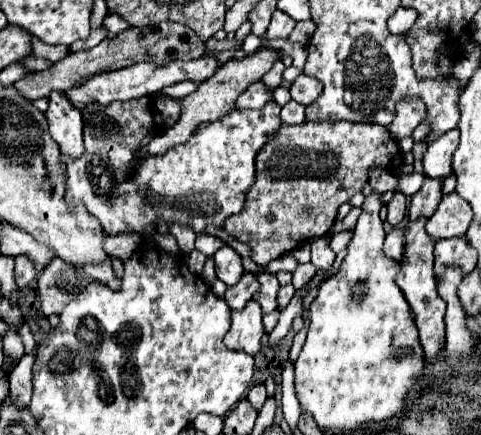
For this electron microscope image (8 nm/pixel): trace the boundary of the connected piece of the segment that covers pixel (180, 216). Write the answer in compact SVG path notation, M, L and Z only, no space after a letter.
M137 98L127 102L113 102L109 106L101 104L89 104L83 110L83 138L85 138L85 154L79 160L67 160L63 156L63 162L67 164L67 194L65 200L73 204L85 204L87 210L103 224L105 232L115 236L119 232L149 232L157 220L163 222L177 220L189 224L195 232L203 232L205 224L211 222L217 228L221 228L223 220L231 214L237 214L243 208L245 192L255 182L255 154L271 136L275 134L275 128L279 128L281 106L277 106L273 100L271 104L263 106L261 110L233 110L215 124L205 124L203 128L197 128L195 136L173 150L167 150L163 156L149 156L143 162L137 164L135 174L129 176L127 168L131 166L135 152L149 144L155 136L155 120L153 110L149 108L149 98Z

